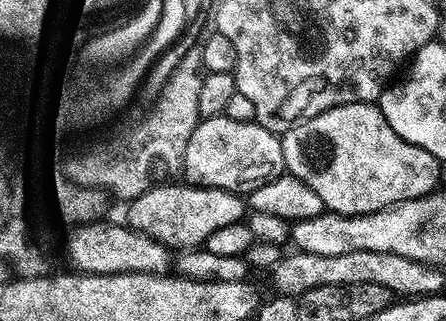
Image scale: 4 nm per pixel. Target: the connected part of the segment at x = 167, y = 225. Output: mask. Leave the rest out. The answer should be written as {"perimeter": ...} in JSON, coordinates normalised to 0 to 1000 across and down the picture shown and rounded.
{"perimeter":[[[348,570],[283,642],[291,710],[352,745],[386,782],[426,782],[462,766],[478,720],[547,685],[549,626],[538,604],[457,576],[388,573],[397,570]]]}

